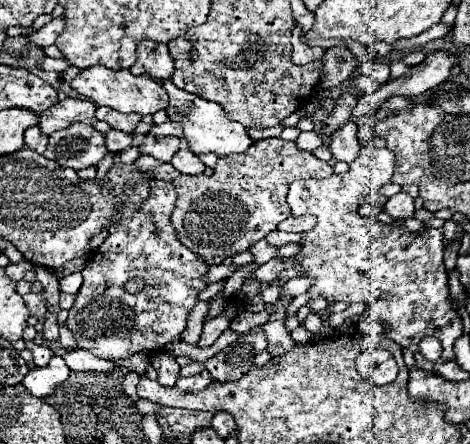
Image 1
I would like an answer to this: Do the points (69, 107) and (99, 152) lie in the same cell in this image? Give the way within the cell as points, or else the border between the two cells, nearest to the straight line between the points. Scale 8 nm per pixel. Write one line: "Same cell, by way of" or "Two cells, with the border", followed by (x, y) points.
Two cells, with the border (49, 137), (54, 132), (69, 128), (70, 126), (72, 126), (72, 124), (75, 123), (84, 123), (92, 125)

